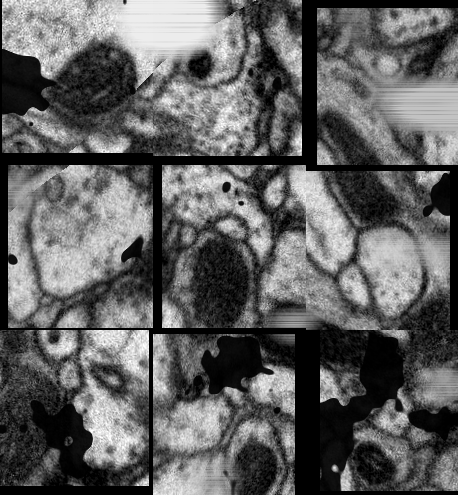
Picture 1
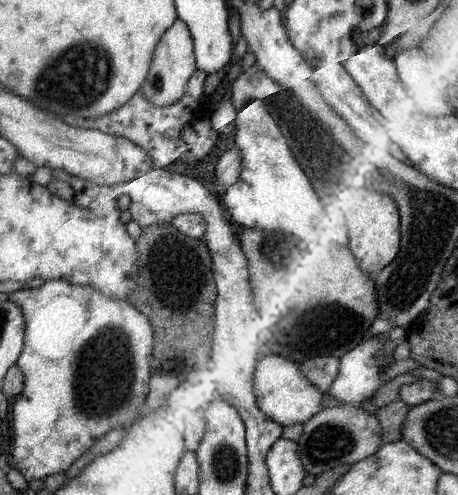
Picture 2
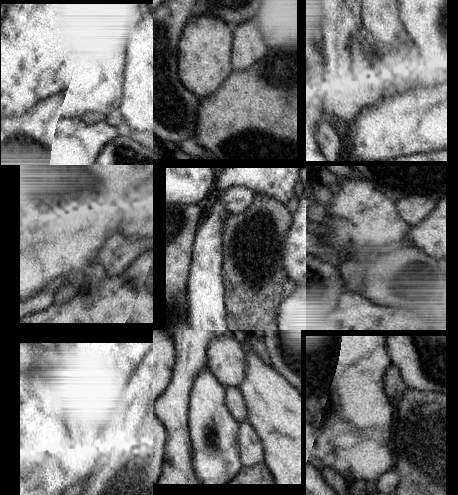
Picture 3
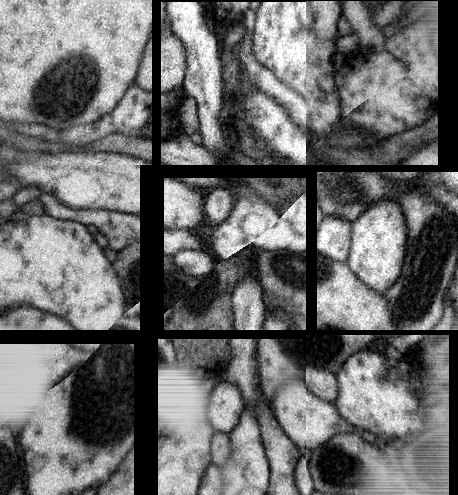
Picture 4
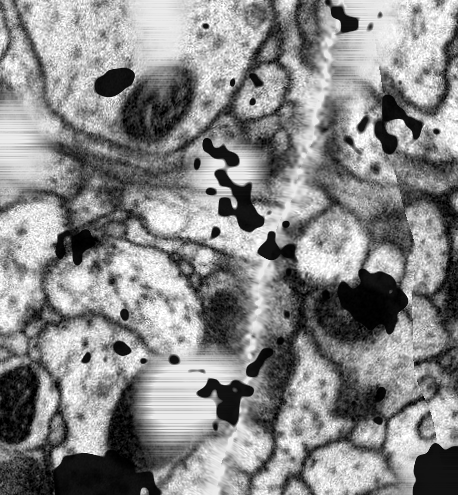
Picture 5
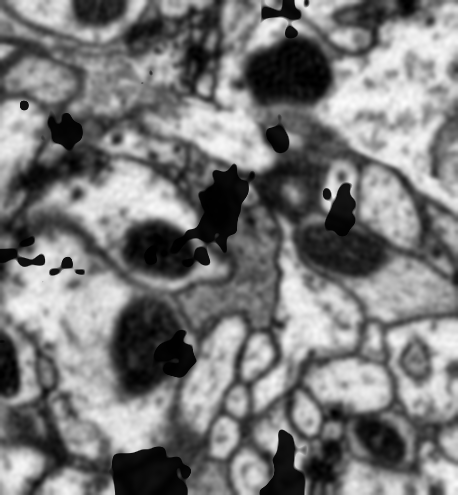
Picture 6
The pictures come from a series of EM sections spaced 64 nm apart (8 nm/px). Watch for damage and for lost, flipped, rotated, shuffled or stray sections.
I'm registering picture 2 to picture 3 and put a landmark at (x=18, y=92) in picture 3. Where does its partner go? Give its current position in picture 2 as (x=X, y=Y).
(x=111, y=277)

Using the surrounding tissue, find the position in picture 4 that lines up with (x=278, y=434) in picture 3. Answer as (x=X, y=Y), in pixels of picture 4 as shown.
(x=181, y=481)

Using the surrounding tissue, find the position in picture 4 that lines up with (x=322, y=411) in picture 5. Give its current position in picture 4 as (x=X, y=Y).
(x=284, y=349)

